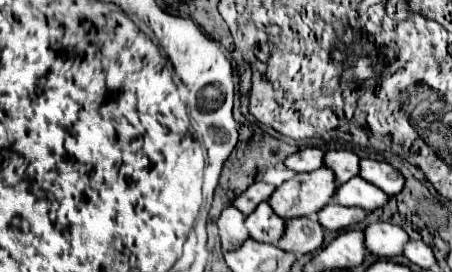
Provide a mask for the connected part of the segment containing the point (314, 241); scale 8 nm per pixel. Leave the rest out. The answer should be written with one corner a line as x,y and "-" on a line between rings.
312,216
292,218
286,222
284,238
280,238
280,242
276,246
280,246
280,250
292,252
296,256
310,254
324,246
324,228

